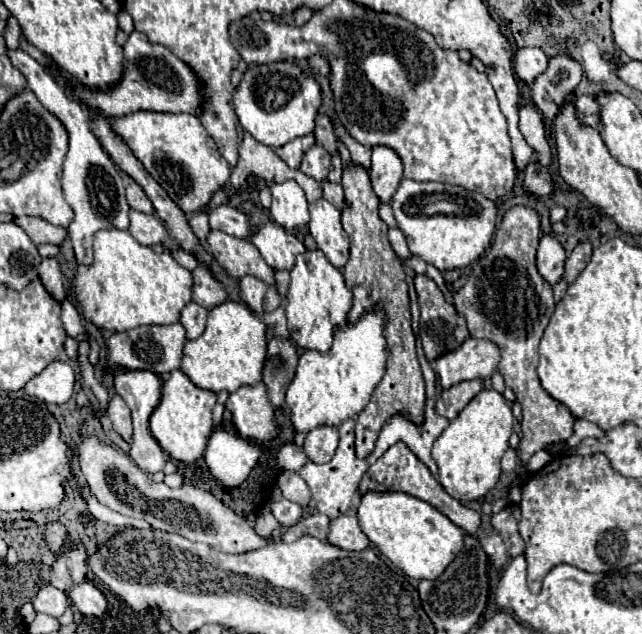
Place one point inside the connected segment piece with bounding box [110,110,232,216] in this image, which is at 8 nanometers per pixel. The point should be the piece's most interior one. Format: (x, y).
(175, 148)

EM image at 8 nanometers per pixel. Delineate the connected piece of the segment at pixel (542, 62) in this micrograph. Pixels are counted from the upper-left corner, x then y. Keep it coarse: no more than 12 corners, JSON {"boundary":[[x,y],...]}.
{"boundary":[[520,48],[514,72],[532,84],[548,66],[540,48]]}

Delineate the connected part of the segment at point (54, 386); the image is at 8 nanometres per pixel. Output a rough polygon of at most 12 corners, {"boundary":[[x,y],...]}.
{"boundary":[[52,362],[24,386],[46,404],[74,394],[76,372]]}

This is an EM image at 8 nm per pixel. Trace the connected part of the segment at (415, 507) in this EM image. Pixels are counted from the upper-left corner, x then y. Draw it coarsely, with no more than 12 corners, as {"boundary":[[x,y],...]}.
{"boundary":[[368,492],[358,520],[406,576],[436,580],[464,532],[404,492]]}

